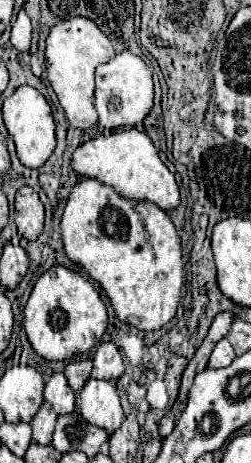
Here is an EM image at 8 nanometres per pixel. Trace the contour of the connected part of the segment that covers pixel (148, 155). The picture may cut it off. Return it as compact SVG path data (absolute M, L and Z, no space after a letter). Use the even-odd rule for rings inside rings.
M135 128L117 130L109 136L99 136L99 138L87 140L73 152L71 168L79 176L95 178L101 184L115 188L115 192L127 200L135 200L135 202L147 200L147 202L157 204L165 212L177 208L181 202L175 176L161 162L159 152L153 146L151 138L145 132L139 132Z

